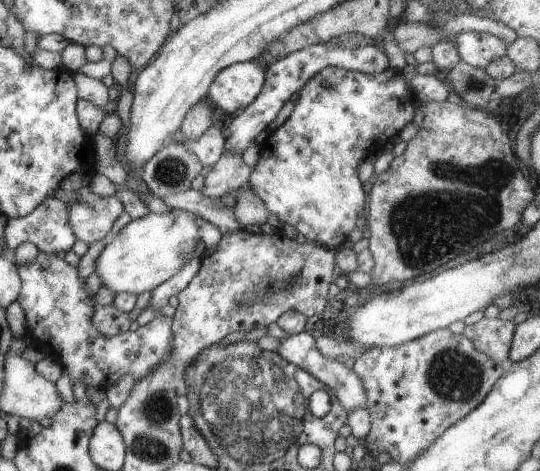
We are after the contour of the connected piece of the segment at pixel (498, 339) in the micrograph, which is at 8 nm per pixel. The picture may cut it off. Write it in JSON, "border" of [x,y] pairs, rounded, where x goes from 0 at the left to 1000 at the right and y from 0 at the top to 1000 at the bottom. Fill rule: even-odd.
{"border":[[[893,673],[874,690],[859,690],[859,711],[883,745],[904,754],[919,771],[939,771],[941,741],[954,703],[946,679]]]}

